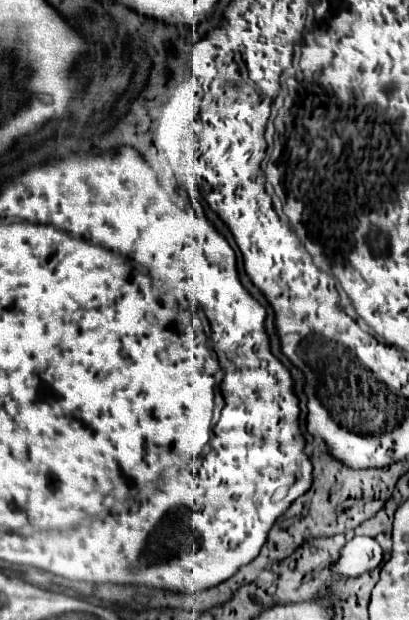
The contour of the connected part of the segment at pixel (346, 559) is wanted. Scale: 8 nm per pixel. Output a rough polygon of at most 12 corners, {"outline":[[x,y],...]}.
{"outline":[[355,536],[337,566],[343,576],[373,570],[383,560],[375,538]]}

